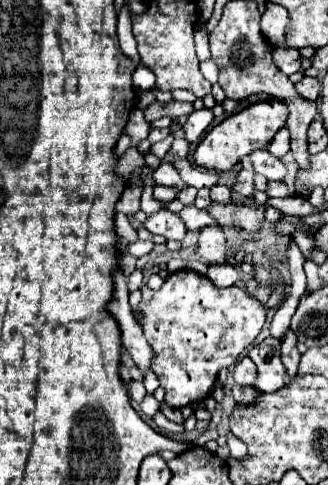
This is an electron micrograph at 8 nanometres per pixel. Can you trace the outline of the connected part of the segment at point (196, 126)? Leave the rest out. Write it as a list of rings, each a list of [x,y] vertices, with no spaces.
[[[200,108],[200,110],[194,110],[190,116],[188,116],[188,122],[184,124],[184,132],[186,132],[186,140],[190,144],[198,144],[202,140],[202,134],[208,130],[208,126],[212,124],[214,120],[214,114],[210,108]]]

